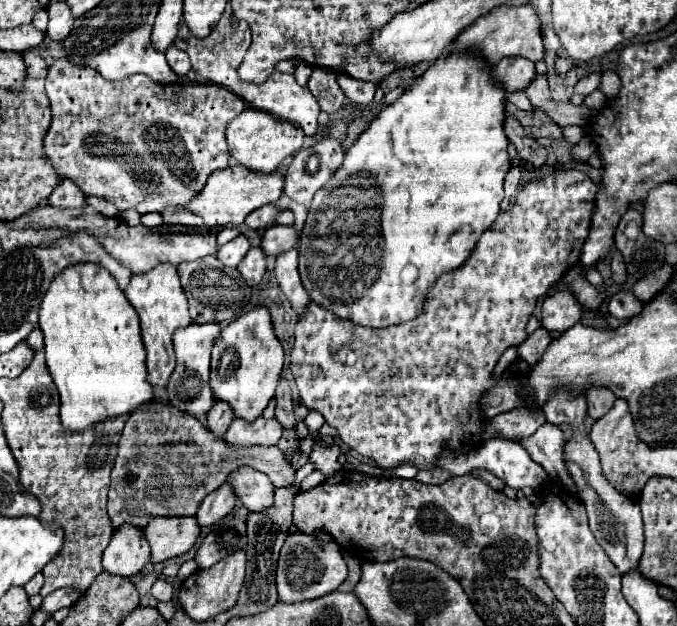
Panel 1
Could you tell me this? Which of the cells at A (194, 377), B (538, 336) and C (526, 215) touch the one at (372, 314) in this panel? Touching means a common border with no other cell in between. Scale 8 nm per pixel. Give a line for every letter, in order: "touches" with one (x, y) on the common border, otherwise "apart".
A: apart
B: apart
C: touches (424, 296)

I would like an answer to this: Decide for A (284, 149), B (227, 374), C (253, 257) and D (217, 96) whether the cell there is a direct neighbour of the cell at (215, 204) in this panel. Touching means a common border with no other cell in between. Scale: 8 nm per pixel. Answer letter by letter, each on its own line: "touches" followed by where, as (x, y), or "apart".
A: touches (253, 170)
B: apart
C: apart
D: touches (206, 182)

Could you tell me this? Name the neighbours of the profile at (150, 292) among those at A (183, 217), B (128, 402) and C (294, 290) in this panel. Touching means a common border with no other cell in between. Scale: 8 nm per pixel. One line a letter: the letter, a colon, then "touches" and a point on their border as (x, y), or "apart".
A: apart
B: touches (140, 336)
C: apart

